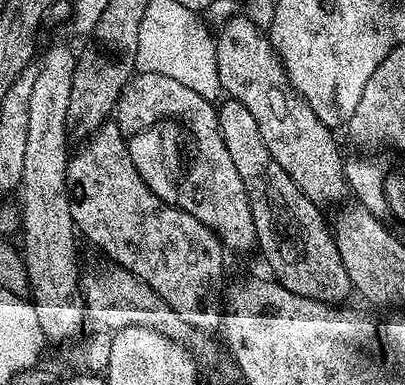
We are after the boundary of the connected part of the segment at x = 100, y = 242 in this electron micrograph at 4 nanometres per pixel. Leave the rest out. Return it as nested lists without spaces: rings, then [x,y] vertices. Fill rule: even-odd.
[[[105,122],[83,141],[84,145],[80,149],[73,151],[68,158],[68,169],[65,174],[65,182],[68,184],[68,202],[70,206],[70,214],[72,222],[76,225],[76,231],[81,237],[84,236],[96,248],[101,248],[106,255],[109,256],[113,265],[125,268],[130,274],[134,274],[142,282],[146,282],[158,295],[166,301],[170,306],[170,310],[174,310],[174,314],[179,314],[186,322],[190,322],[190,326],[194,326],[197,332],[205,334],[219,333],[222,328],[222,296],[216,293],[216,283],[220,280],[220,275],[224,272],[224,256],[226,257],[226,249],[221,244],[220,239],[216,237],[214,232],[206,227],[202,222],[198,222],[198,218],[194,218],[190,214],[186,214],[175,203],[167,204],[164,200],[159,200],[152,193],[152,188],[146,181],[140,177],[140,172],[136,169],[136,164],[132,161],[132,156],[128,153],[128,148],[124,145],[126,136],[121,132],[119,126],[115,122]]]

